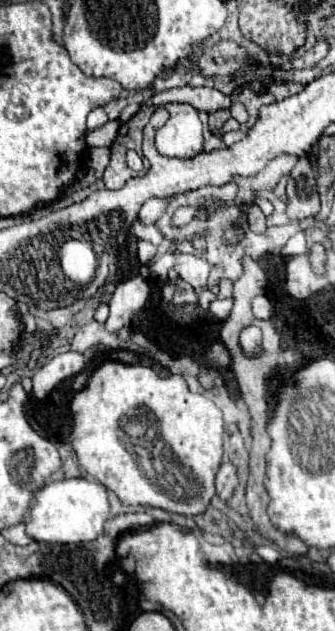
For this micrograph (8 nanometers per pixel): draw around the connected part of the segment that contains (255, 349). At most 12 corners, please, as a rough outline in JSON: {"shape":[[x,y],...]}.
{"shape":[[248,327],[240,335],[246,353],[260,353],[260,329]]}

